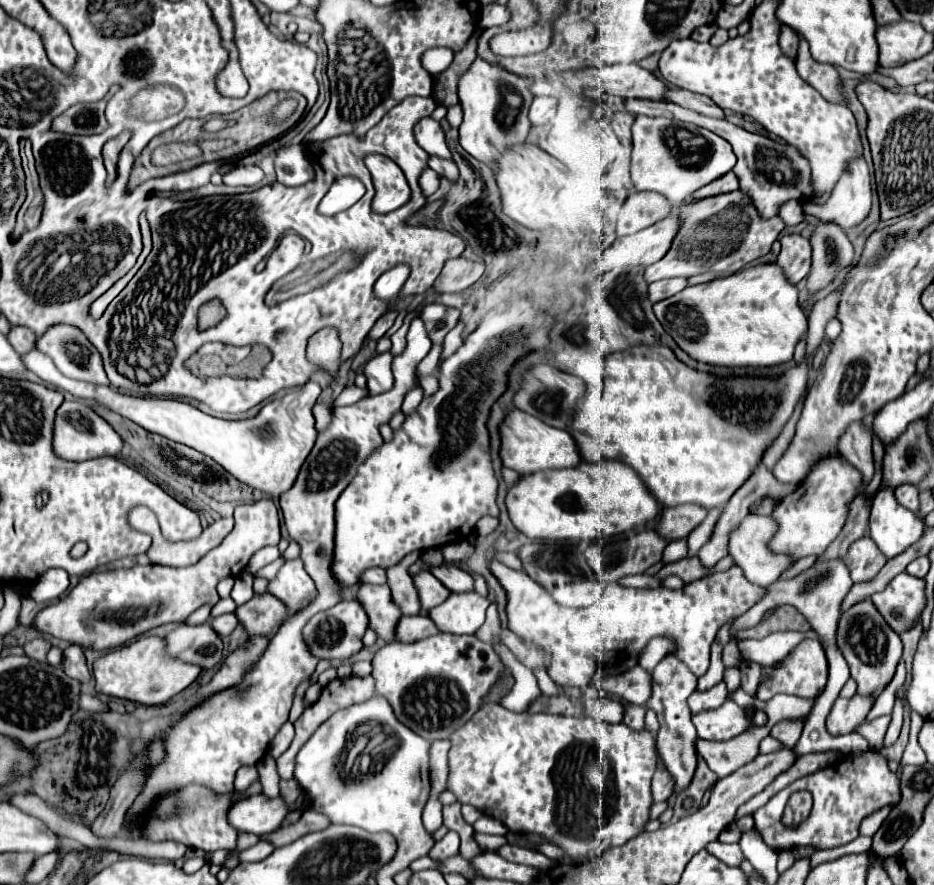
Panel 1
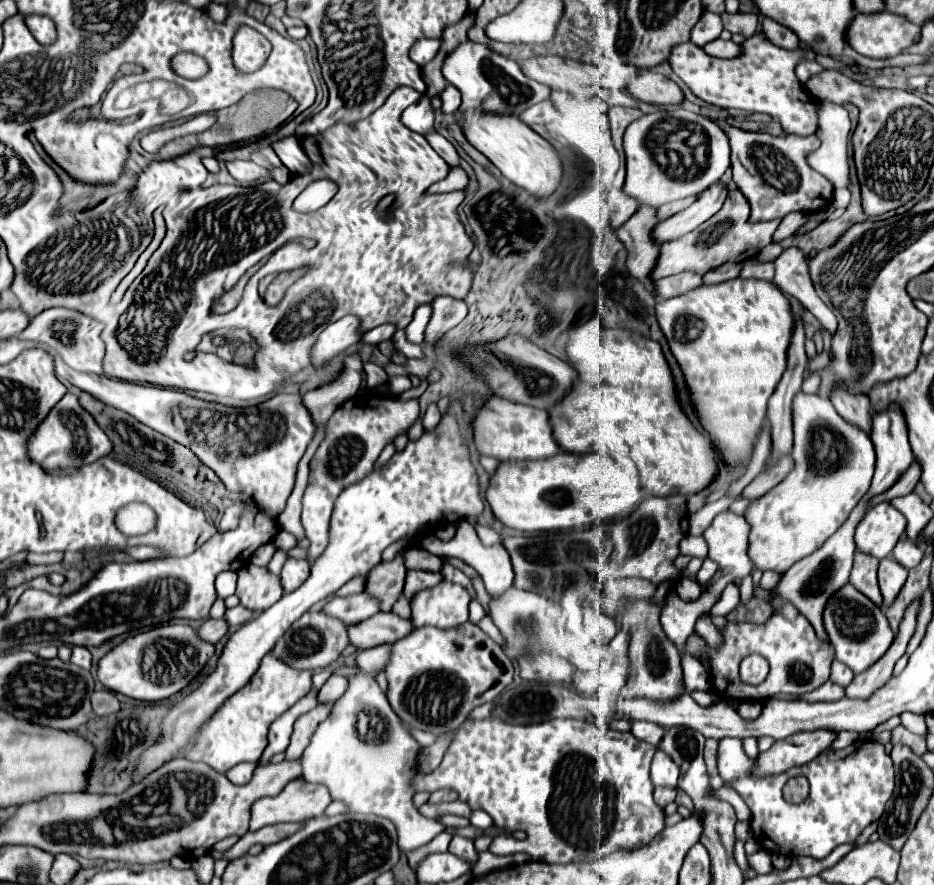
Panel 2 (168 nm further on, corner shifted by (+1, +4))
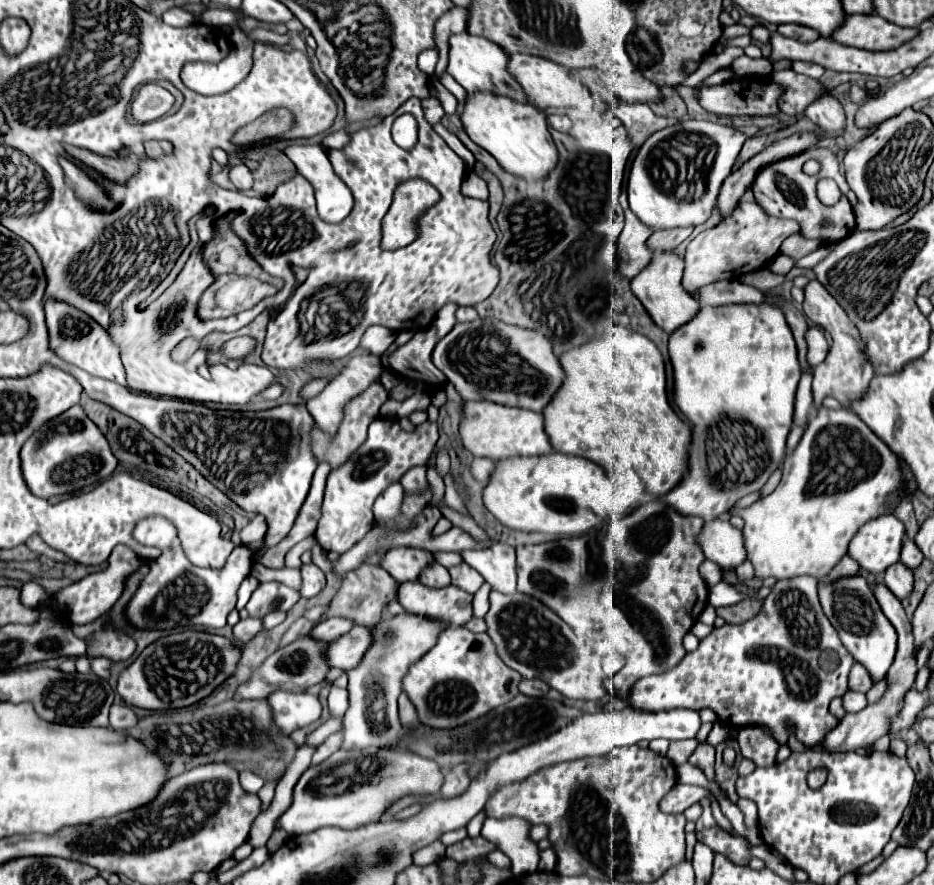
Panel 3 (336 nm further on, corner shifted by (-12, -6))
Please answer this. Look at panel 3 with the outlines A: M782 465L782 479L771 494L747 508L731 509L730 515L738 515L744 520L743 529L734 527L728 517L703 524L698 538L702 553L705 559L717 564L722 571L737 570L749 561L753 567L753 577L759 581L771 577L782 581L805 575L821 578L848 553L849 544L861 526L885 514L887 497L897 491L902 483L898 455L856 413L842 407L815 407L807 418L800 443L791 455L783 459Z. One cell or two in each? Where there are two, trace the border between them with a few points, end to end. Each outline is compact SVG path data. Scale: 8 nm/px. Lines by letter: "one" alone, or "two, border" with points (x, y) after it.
A: two, border (743, 529), (742, 533), (744, 535), (747, 560)

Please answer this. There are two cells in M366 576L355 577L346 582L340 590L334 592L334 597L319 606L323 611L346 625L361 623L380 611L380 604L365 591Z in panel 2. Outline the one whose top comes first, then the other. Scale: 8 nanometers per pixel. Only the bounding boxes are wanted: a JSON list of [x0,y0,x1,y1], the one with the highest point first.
[[334,576,366,597],[318,591,380,625]]

